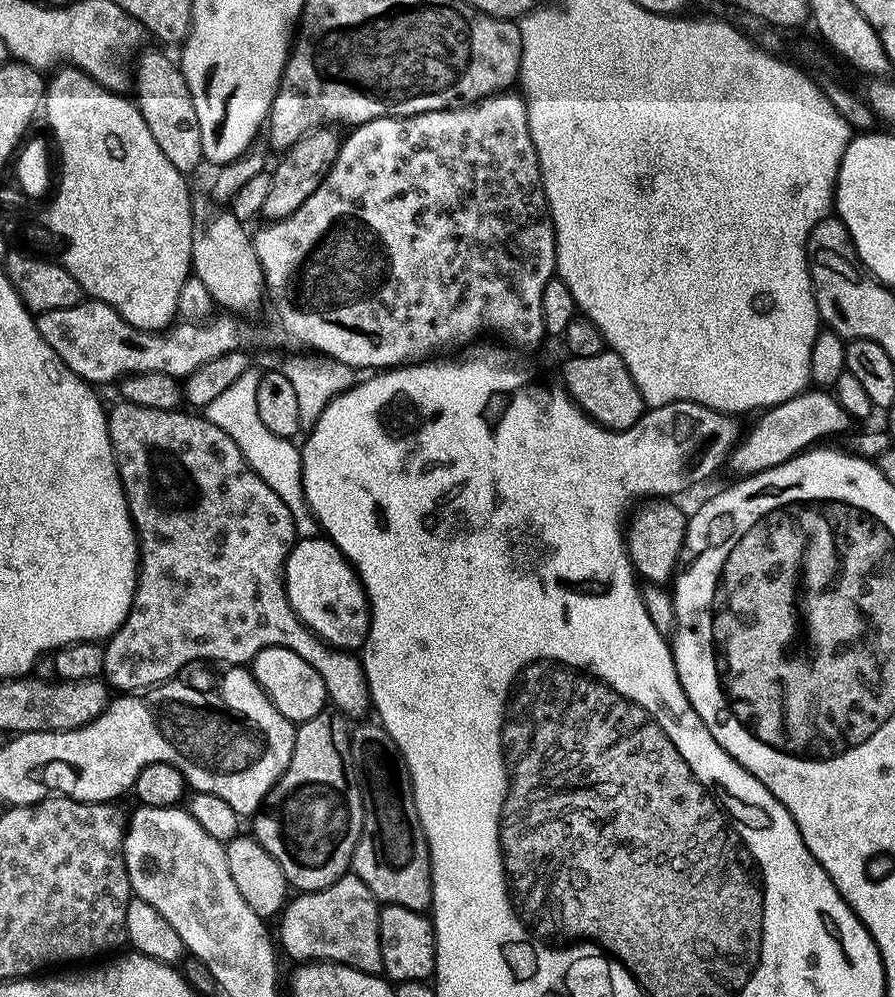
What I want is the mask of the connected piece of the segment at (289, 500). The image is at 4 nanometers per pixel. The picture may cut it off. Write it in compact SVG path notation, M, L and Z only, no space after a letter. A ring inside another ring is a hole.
M249 374L238 378L234 386L226 386L226 390L222 390L222 394L208 404L206 419L214 422L218 430L230 434L238 450L242 450L244 461L260 475L266 486L270 486L270 490L274 490L274 494L278 494L278 498L282 498L282 502L286 502L294 518L297 537L317 535L316 519L304 497L304 467L300 461L300 448L292 440L270 434L270 430L262 426L262 418L258 414L257 383L257 377Z

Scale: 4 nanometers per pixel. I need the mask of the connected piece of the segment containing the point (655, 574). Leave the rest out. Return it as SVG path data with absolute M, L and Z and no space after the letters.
M666 498L643 501L641 506L631 513L630 523L626 528L628 556L632 559L633 569L645 581L663 586L673 579L677 571L678 558L684 552L685 532L689 522L687 513L684 514L683 510L672 502L674 501Z

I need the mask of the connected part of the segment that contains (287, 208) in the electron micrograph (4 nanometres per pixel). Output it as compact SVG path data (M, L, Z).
M335 127L315 128L312 132L307 132L300 141L288 149L279 157L276 164L276 172L271 173L272 186L270 194L266 197L266 202L262 202L262 216L265 221L285 220L318 186L322 186L324 179L330 174L330 170L336 165L336 159L340 153L342 136Z

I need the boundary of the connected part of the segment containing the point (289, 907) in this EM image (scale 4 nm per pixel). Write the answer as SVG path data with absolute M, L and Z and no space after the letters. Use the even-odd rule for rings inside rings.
M345 874L340 876L330 886L326 886L322 890L314 890L313 892L300 892L293 895L288 903L284 905L283 912L278 917L280 923L280 940L278 936L278 944L290 959L295 962L331 962L334 964L344 964L348 968L357 968L360 972L371 972L373 974L383 973L382 954L380 953L380 909L376 895L370 890L370 886L366 886L366 882L362 882L362 878L358 878L355 874Z

